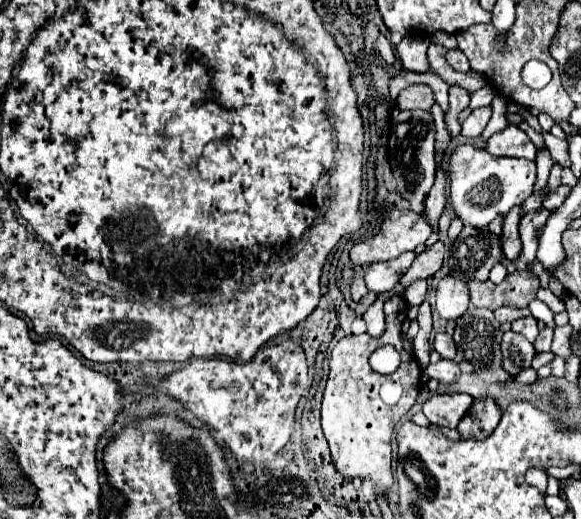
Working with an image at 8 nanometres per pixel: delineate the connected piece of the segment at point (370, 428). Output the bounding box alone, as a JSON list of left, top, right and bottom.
[321,295,421,497]

